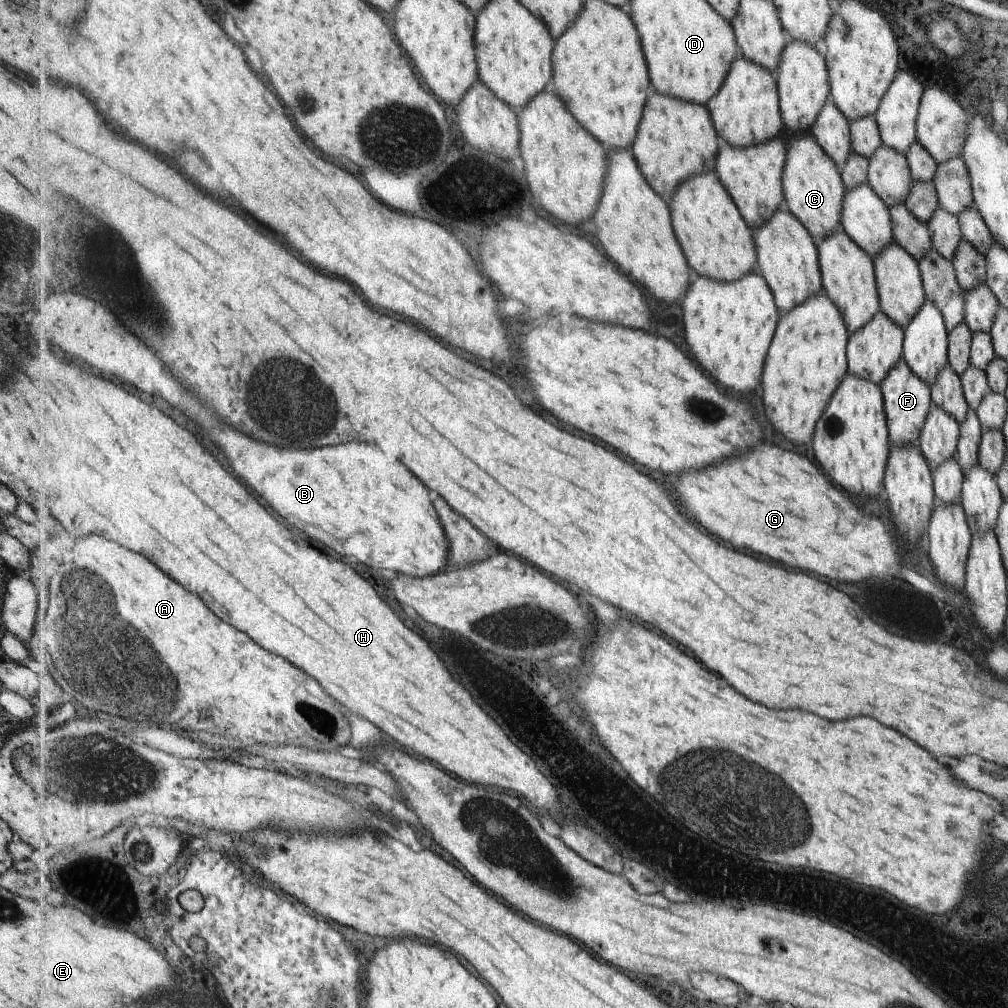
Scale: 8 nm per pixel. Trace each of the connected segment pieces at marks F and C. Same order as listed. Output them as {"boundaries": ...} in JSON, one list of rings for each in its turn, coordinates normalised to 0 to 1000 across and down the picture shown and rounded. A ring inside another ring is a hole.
{"boundaries":[[[[894,355],[874,379],[873,384],[874,391],[877,391],[878,415],[881,415],[882,438],[886,439],[888,444],[908,441],[917,423],[918,414],[921,413],[925,403],[921,380],[917,376],[910,375],[901,360],[896,359]]],[[[805,132],[792,134],[783,142],[782,160],[778,171],[779,203],[802,225],[811,243],[828,229],[835,227],[840,191],[834,168]]]]}

